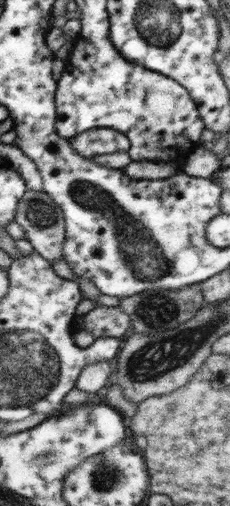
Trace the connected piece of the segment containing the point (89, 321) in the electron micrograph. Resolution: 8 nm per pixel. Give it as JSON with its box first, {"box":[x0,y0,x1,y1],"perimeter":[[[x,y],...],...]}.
{"box":[83,305,131,338],"perimeter":[[[97,305],[83,316],[83,330],[90,332],[95,338],[121,338],[131,324],[129,315],[117,307]]]}

